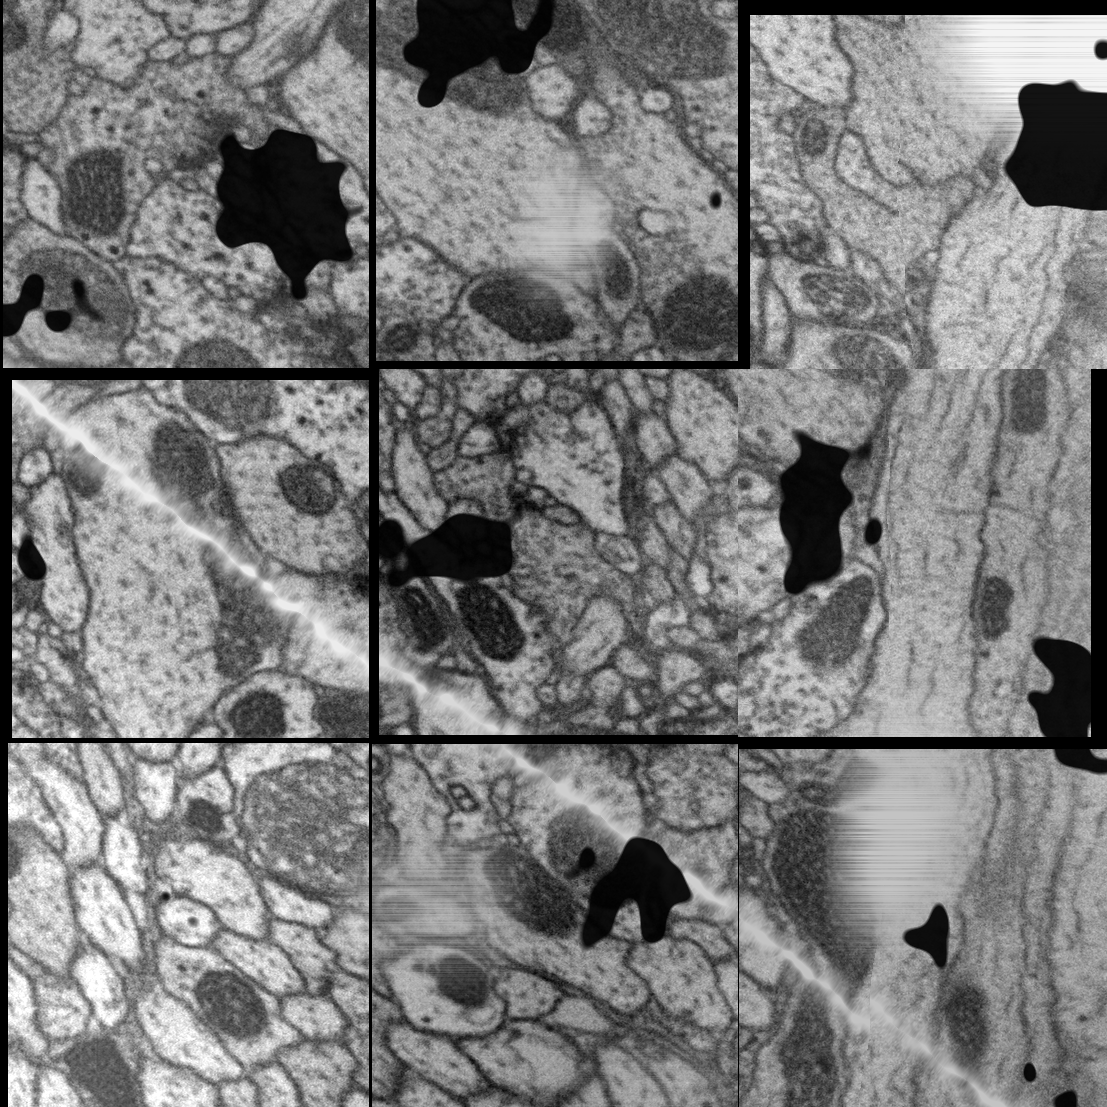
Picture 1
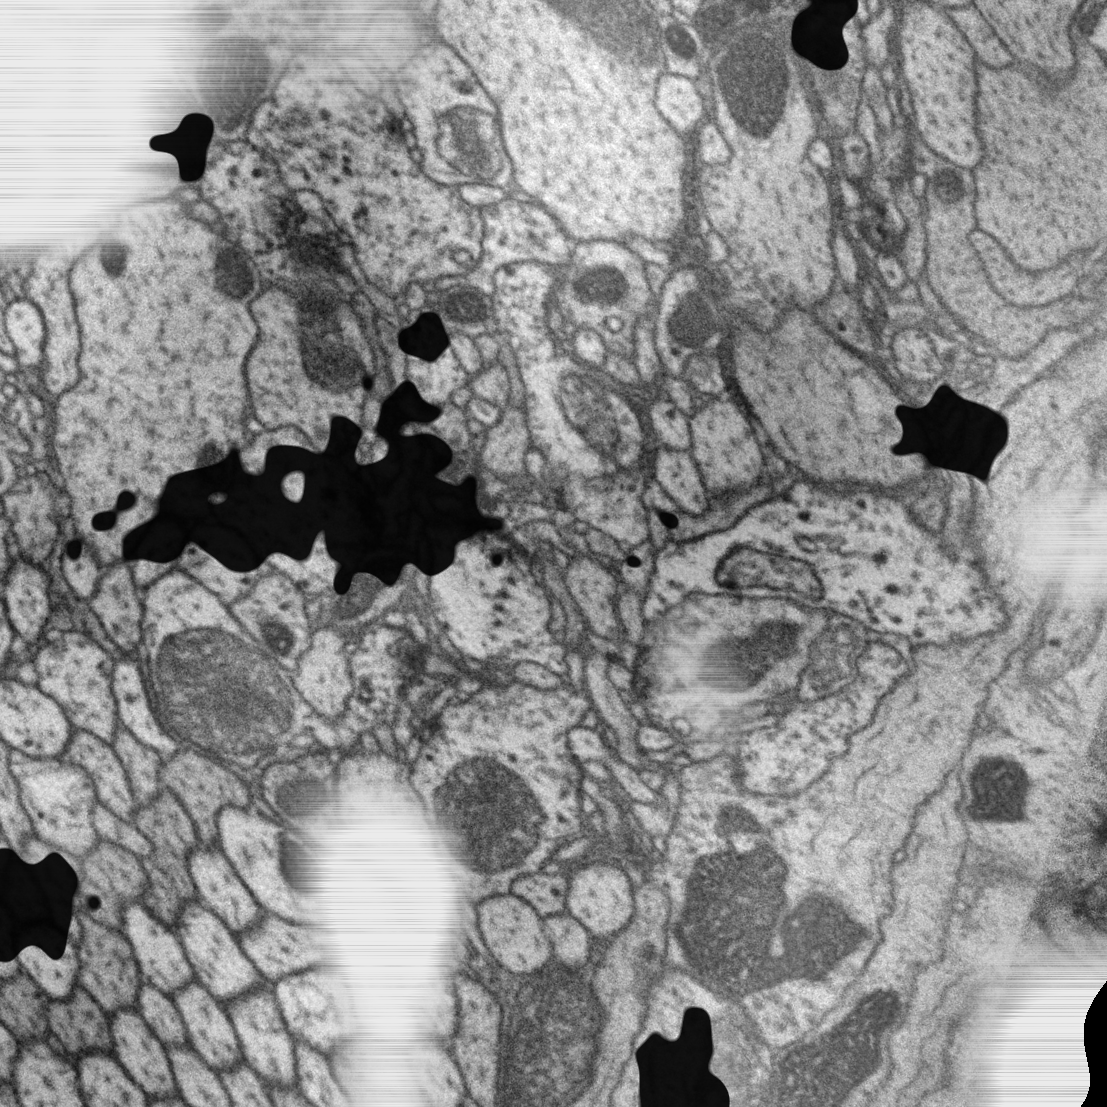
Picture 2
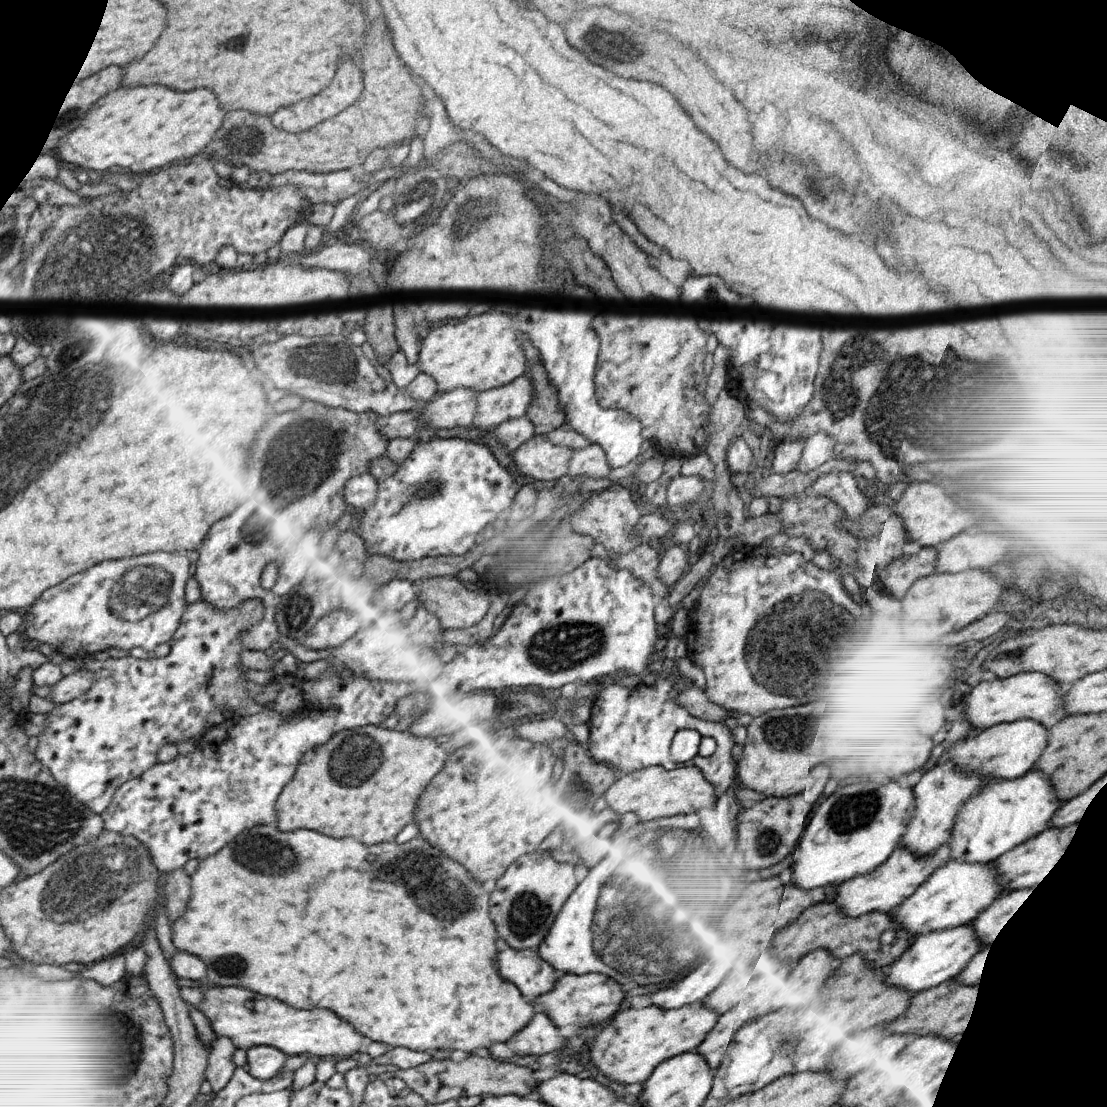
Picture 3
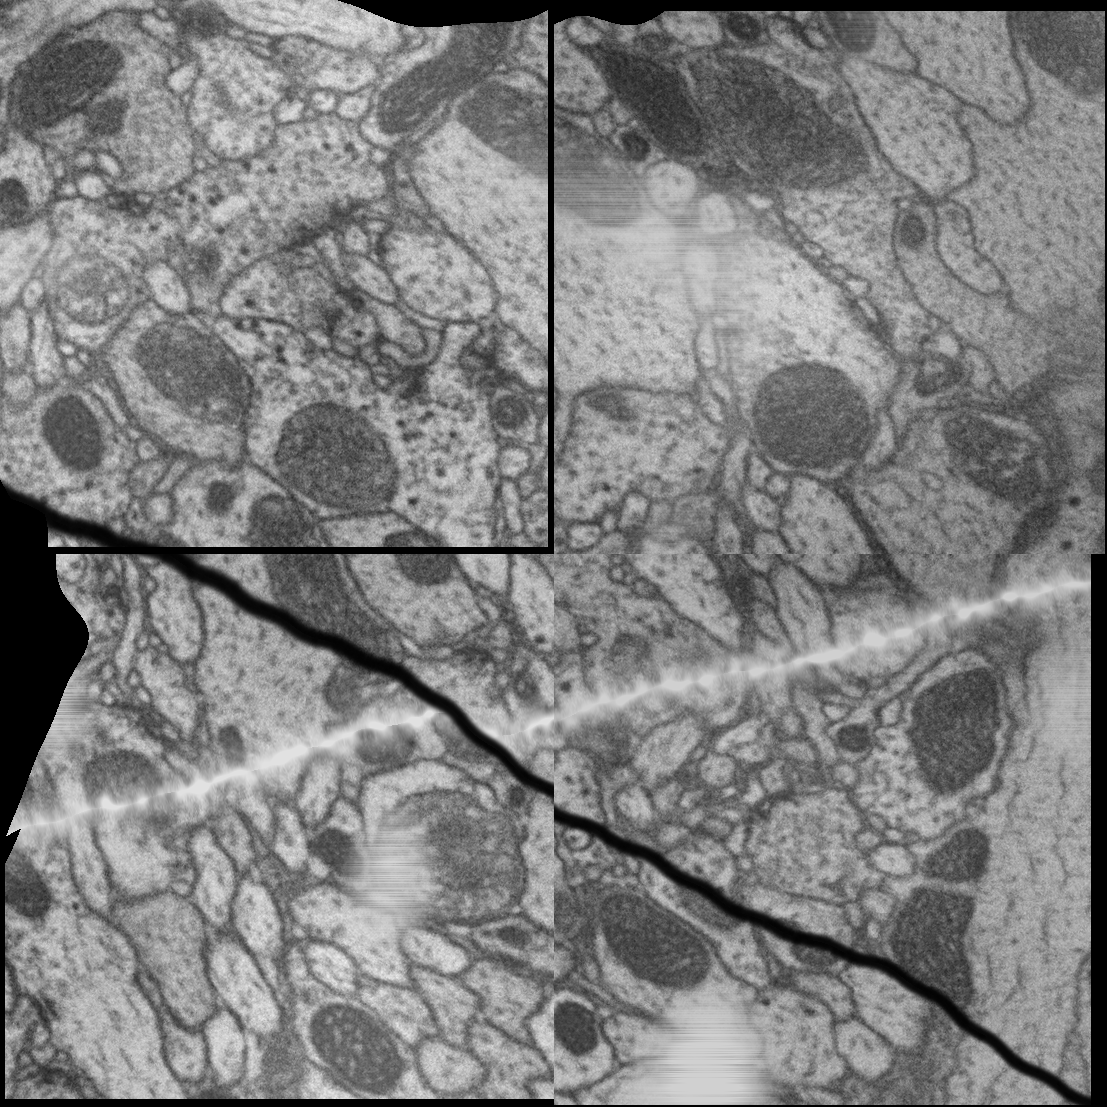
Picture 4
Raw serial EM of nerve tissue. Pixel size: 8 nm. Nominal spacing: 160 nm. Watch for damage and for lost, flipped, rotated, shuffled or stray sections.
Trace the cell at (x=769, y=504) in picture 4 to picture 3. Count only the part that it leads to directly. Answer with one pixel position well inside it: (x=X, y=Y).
(x=329, y=369)

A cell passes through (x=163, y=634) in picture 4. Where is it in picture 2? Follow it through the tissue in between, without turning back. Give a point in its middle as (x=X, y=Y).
(x=48, y=286)

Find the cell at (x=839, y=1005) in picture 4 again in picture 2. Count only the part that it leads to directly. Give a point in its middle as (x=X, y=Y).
(x=547, y=893)

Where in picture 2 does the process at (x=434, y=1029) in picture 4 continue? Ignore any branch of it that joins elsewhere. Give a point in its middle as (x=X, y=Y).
(x=99, y=760)

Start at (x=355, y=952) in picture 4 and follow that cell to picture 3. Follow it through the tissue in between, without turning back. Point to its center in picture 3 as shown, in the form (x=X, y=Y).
(x=631, y=1048)

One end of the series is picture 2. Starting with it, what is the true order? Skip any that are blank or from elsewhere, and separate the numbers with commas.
2, 3, 1, 4

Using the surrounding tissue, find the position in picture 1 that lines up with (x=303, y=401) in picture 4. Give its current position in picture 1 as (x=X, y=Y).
(x=203, y=330)

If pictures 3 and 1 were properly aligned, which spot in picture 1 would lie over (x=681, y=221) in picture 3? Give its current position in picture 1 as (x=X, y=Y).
(x=915, y=498)

